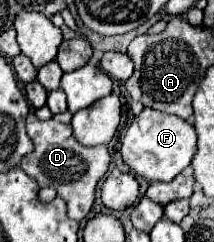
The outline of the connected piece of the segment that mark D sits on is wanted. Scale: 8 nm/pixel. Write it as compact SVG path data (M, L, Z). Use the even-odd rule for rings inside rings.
M30 112L26 118L26 130L28 136L34 140L34 152L30 152L22 160L22 170L28 176L32 176L40 184L40 188L44 186L56 188L58 196L64 198L68 204L68 216L72 220L82 220L94 204L94 192L98 180L108 172L110 166L108 148L106 146L86 148L78 144L78 140L74 138L70 124L62 124L56 120L42 122L34 116L34 112Z

